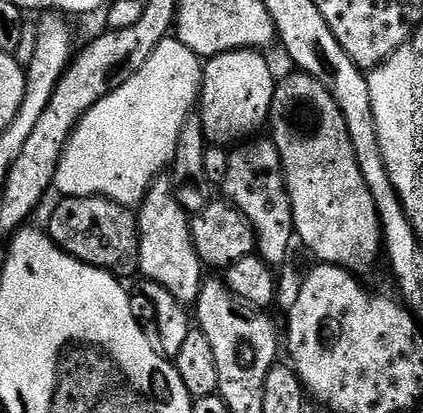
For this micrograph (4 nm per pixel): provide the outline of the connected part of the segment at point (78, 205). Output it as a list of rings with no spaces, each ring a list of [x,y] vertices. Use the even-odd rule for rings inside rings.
[[[66,197],[57,202],[48,217],[46,232],[62,252],[121,279],[137,276],[140,228],[136,222],[137,214],[129,206],[119,205],[109,197]]]

